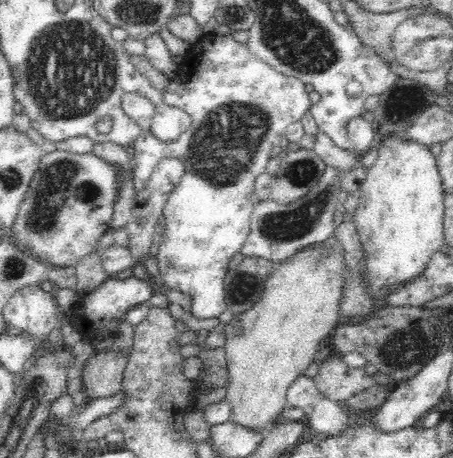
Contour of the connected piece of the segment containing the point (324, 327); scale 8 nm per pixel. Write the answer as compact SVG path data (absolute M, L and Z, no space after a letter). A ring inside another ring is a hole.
M333 234L324 242L299 250L272 271L266 279L261 297L254 304L244 312L235 314L225 324L223 333L226 341L223 347L228 364L228 392L223 400L232 407L229 420L233 424L256 433L266 432L274 426L274 418L287 407L288 388L314 363L320 341L328 338L328 334L341 323L339 298L344 251Z

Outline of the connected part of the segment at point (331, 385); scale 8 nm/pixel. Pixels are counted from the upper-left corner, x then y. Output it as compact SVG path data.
M338 354L322 362L313 380L326 399L342 402L377 384L373 376L366 376L364 367L350 368Z

